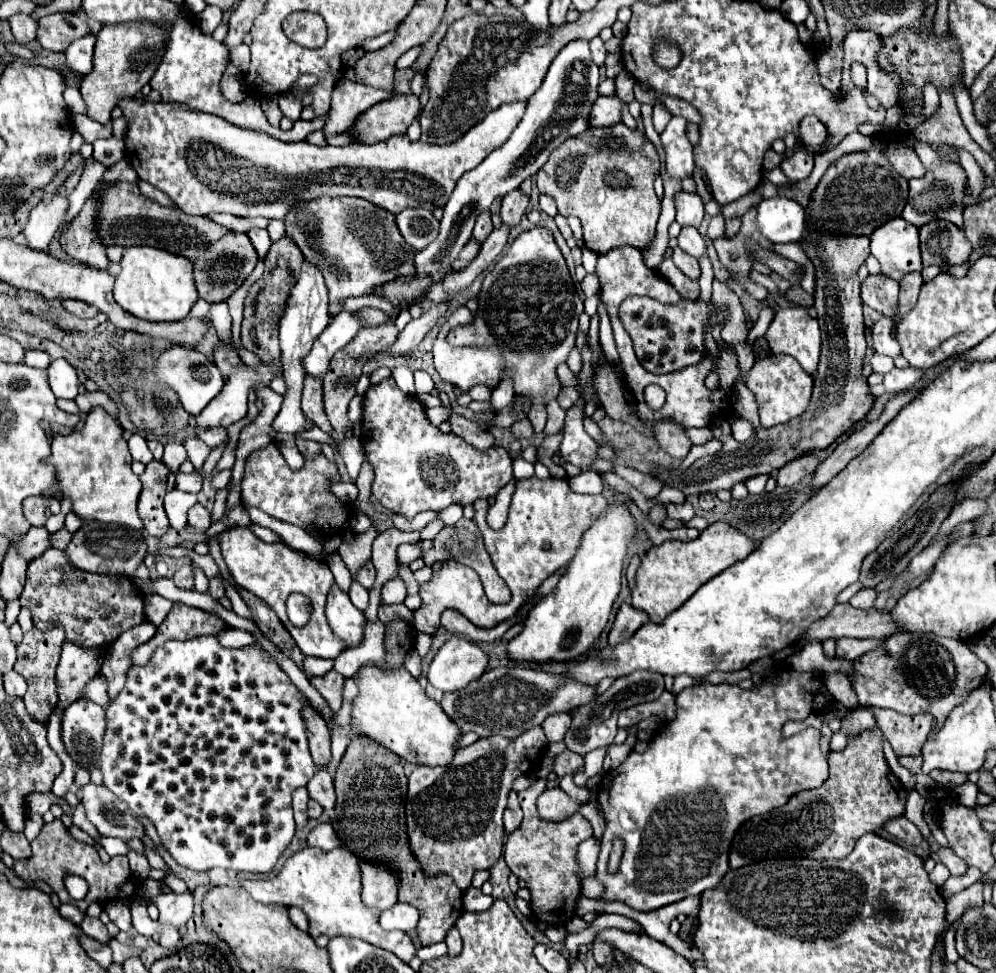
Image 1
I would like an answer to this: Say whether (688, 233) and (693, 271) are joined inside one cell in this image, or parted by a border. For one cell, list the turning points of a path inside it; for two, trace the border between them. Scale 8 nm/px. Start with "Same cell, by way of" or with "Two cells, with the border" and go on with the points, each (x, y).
Two cells, with the border (678, 246), (687, 254), (699, 259)

